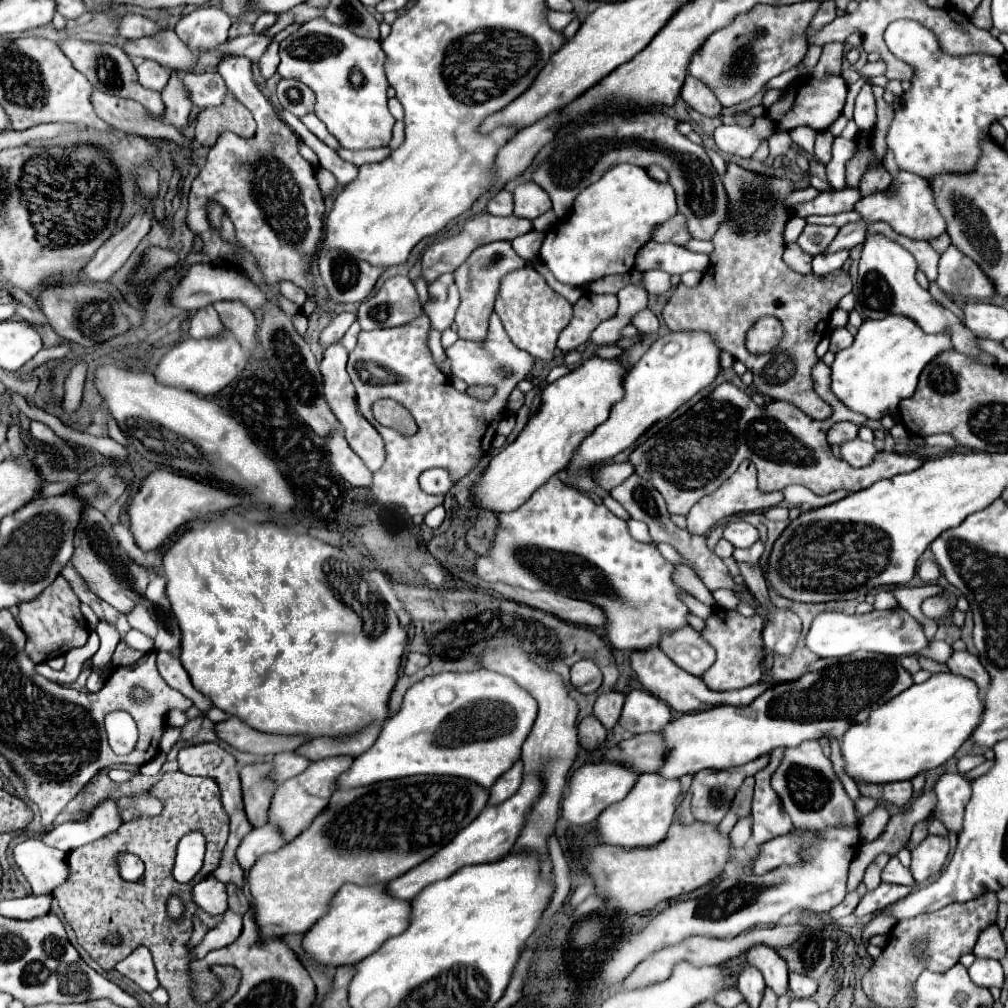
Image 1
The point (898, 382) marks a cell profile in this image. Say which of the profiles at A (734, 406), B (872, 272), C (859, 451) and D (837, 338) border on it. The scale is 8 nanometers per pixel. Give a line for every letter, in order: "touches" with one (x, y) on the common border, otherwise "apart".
A: touches (839, 400)
B: touches (916, 324)
C: apart
D: touches (847, 346)

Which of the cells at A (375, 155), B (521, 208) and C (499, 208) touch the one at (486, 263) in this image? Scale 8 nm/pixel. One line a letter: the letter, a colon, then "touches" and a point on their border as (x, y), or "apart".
A: apart
B: apart
C: apart

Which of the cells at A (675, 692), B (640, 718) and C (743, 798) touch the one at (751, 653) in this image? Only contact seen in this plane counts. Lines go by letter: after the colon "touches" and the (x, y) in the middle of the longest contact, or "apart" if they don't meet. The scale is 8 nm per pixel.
A: touches (726, 691)
B: apart
C: apart

